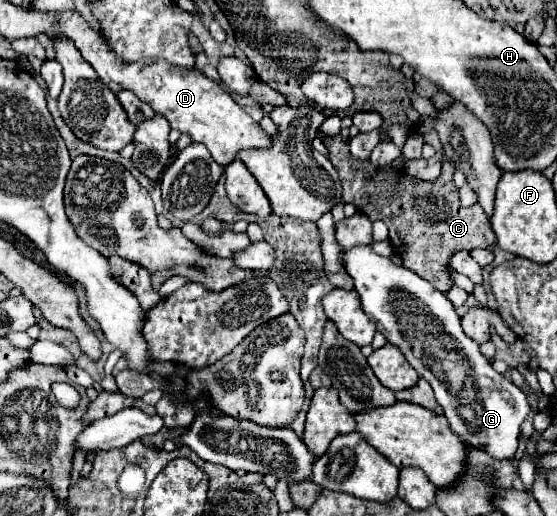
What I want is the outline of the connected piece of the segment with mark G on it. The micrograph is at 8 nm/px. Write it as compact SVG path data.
M371 246L343 250L343 266L353 278L363 312L403 352L417 374L431 384L451 432L461 436L469 446L485 450L495 460L513 460L519 446L521 422L531 408L521 388L495 372L481 354L479 344L465 336L461 318L449 298L419 274L405 266L395 266L387 256L379 256Z

